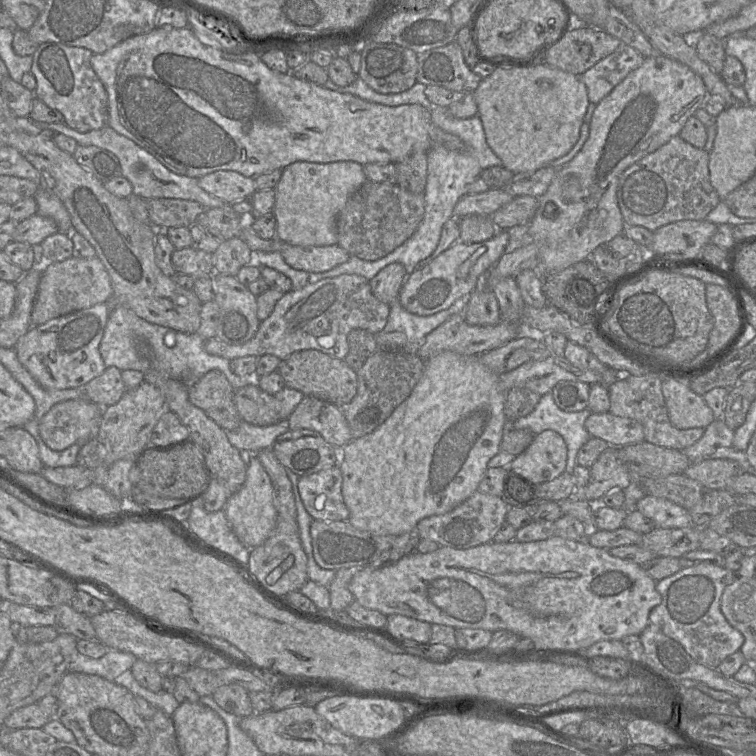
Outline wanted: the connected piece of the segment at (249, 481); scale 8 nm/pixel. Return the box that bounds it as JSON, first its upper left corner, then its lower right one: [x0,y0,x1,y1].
[224,454,276,549]

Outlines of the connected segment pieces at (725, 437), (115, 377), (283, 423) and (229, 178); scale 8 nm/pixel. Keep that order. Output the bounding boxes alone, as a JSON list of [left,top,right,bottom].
[[682,419,734,462],[85,367,126,408],[226,420,289,453],[198,171,257,204]]

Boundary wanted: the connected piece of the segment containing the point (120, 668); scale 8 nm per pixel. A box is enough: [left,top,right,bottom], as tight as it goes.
[67,649,137,681]

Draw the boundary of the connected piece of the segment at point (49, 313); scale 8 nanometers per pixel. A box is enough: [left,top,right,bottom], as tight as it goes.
[32,256,113,326]

